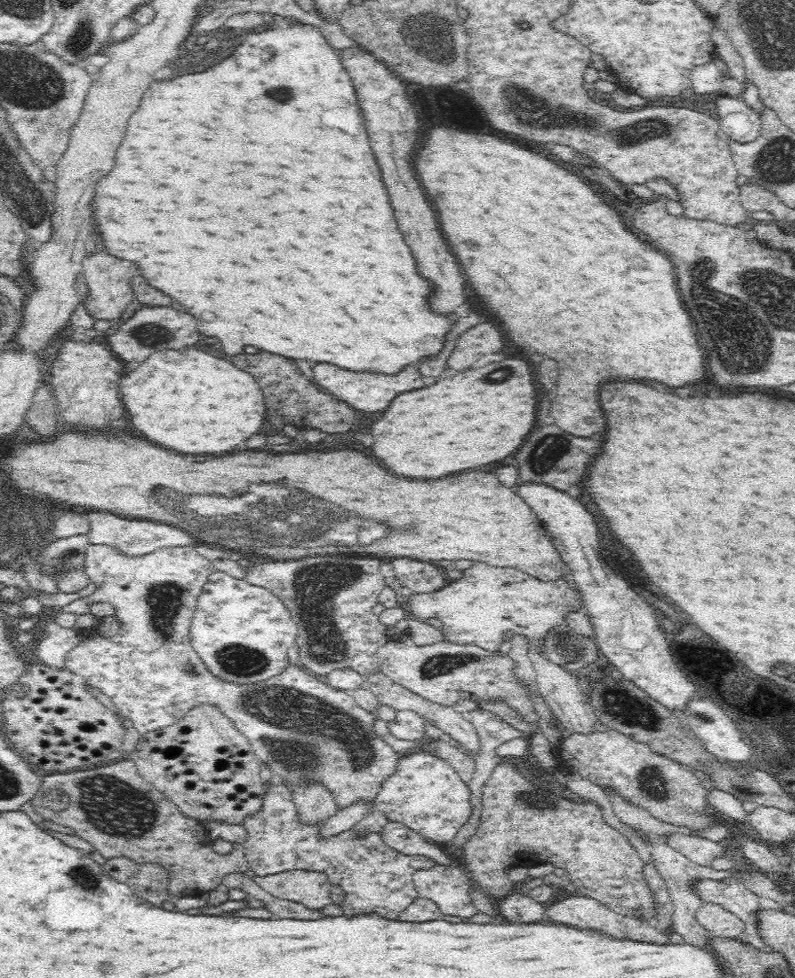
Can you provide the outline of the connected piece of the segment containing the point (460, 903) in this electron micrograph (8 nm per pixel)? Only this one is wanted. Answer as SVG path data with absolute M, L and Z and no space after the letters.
M461 860L452 861L451 866L436 864L413 874L413 885L420 897L433 900L444 914L466 918L479 912L470 899L471 880Z

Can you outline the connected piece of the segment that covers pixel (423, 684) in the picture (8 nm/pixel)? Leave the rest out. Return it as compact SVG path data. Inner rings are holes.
M400 634L389 638L381 647L375 650L379 661L379 670L392 682L400 684L410 692L424 700L436 702L442 706L452 706L461 699L492 700L492 698L505 698L510 705L516 707L528 721L538 726L538 717L529 692L523 686L514 668L516 663L507 654L493 654L477 646L454 644L442 641L432 645L418 646L409 635Z

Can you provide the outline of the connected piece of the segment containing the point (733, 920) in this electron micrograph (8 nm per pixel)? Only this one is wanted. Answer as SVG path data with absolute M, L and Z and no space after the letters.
M702 901L696 909L695 917L712 935L738 938L744 932L744 923L735 914L714 902Z

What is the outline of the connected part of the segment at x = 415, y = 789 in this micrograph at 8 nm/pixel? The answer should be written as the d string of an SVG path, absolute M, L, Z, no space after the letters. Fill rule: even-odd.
M424 750L412 751L402 755L394 774L384 779L378 794L374 797L374 806L387 816L387 820L402 823L424 838L449 843L470 818L472 812L470 795L468 784L462 781L459 774L444 759Z

